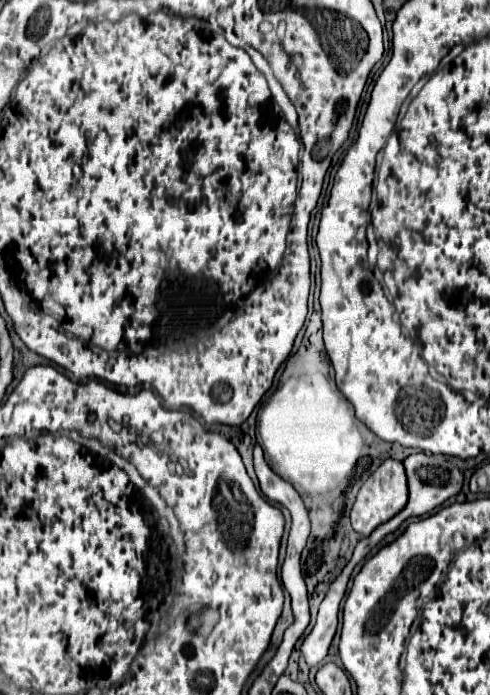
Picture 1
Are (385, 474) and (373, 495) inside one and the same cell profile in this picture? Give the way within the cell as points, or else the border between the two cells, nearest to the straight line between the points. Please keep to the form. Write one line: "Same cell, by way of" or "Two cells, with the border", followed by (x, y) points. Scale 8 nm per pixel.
Same cell, by way of (376, 483)

